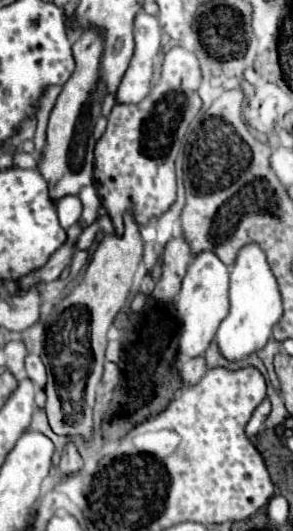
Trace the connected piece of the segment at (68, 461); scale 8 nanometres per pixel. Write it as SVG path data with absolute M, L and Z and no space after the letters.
M70 442L70 444L64 448L58 470L60 470L62 476L70 476L70 474L76 474L78 470L82 470L82 460L80 460L80 454L78 454L74 442Z

